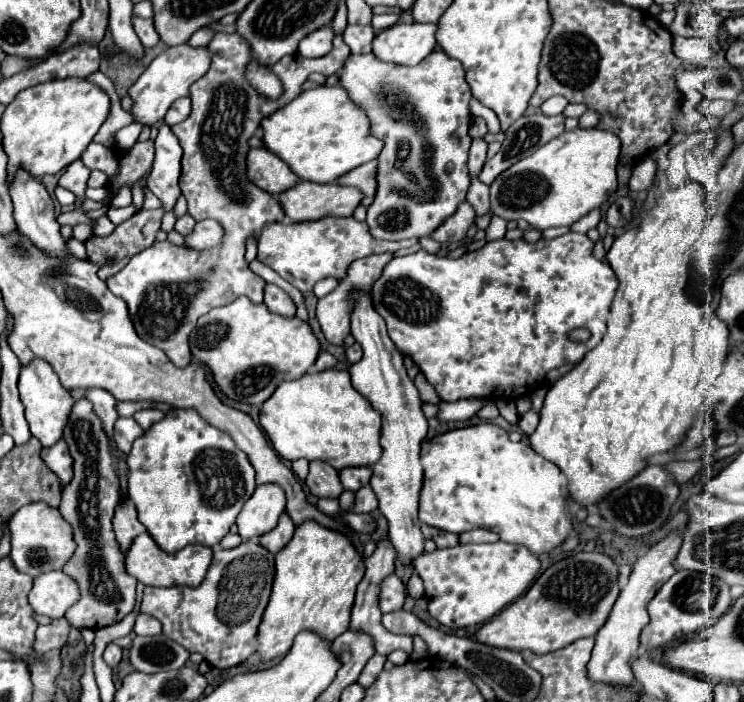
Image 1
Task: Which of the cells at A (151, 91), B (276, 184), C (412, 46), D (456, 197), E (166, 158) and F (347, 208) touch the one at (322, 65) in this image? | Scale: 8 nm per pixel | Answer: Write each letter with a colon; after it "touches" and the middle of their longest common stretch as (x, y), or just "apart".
A: touches (204, 74)
B: touches (253, 181)
C: apart
D: touches (343, 63)
E: touches (180, 160)
F: touches (282, 207)

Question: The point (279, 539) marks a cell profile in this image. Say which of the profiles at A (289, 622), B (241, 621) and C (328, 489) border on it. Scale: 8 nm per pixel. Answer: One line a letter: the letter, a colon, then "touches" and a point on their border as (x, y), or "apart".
A: touches (288, 542)
B: touches (265, 548)
C: apart

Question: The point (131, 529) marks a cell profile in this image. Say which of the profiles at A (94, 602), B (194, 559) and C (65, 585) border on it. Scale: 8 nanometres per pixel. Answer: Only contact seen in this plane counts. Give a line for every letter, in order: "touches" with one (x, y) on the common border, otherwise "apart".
A: touches (113, 527)
B: touches (132, 541)
C: apart

